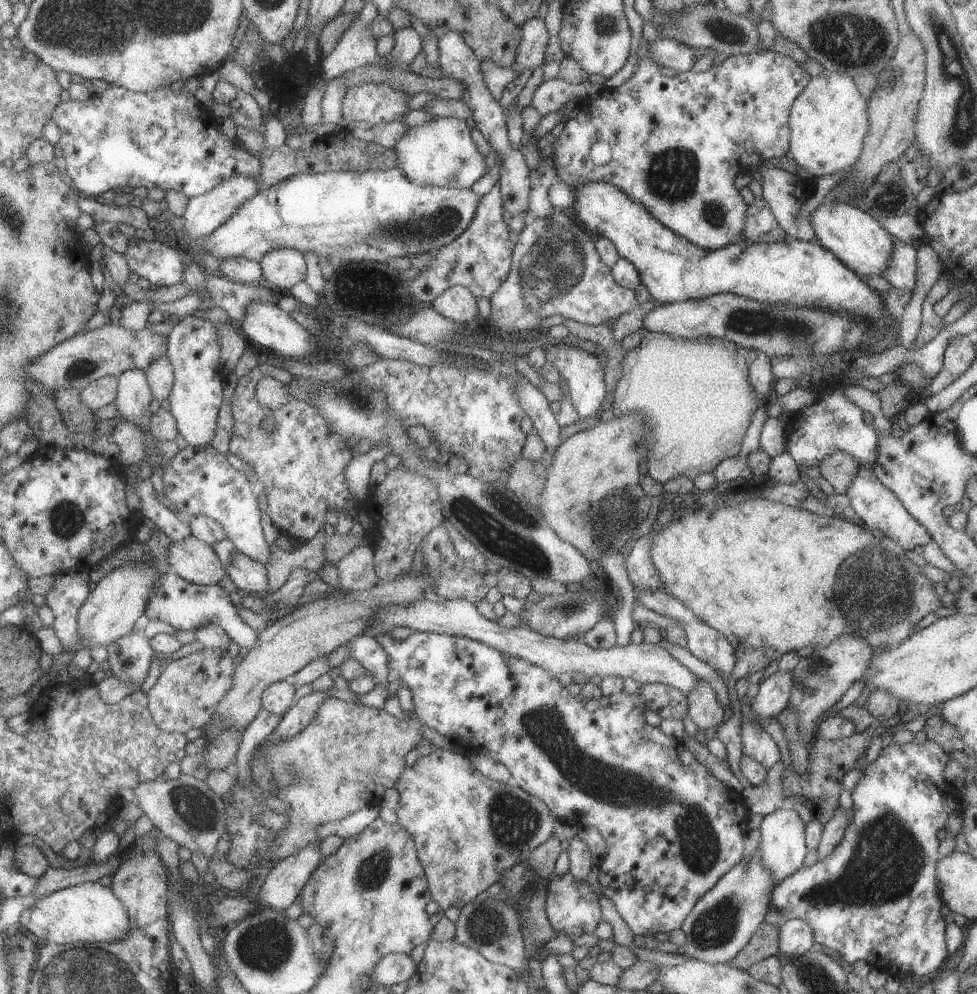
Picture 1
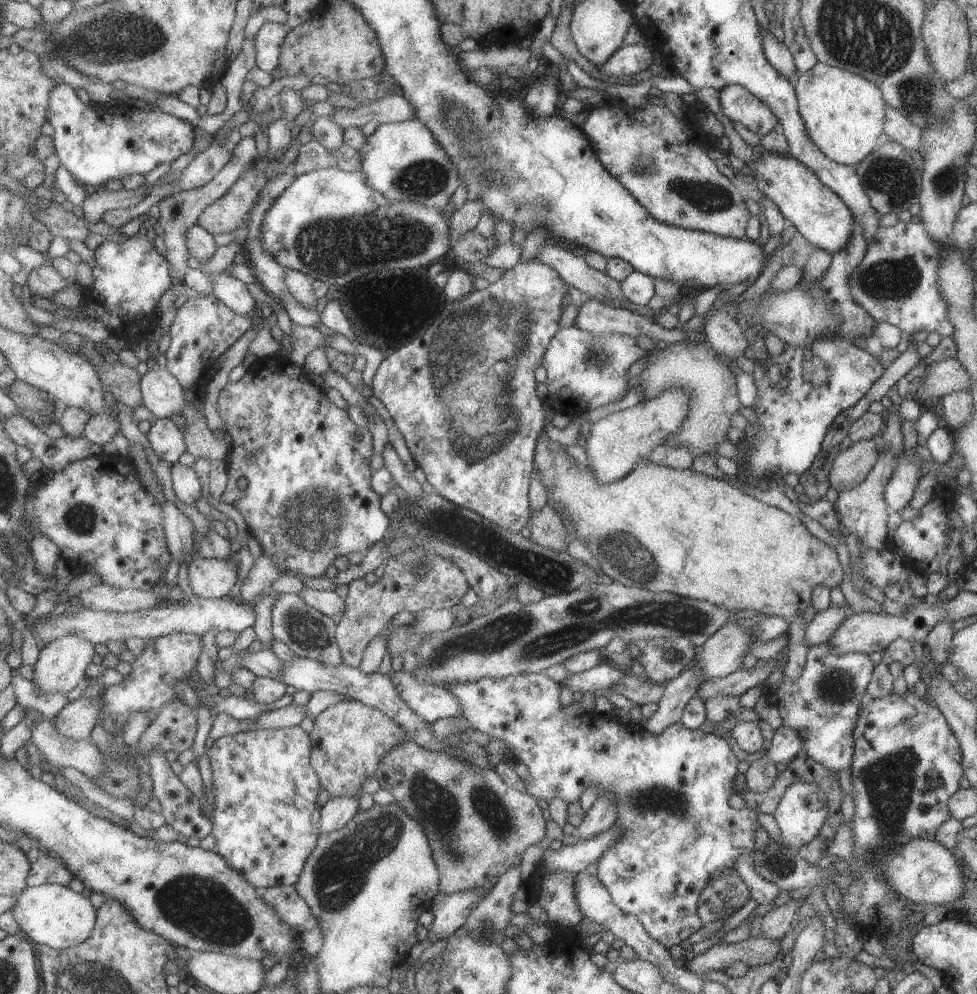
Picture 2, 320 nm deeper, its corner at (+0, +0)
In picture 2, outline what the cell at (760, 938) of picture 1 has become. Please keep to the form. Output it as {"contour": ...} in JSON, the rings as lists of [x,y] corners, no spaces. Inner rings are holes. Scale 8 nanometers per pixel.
{"contour":[[[789,899],[785,904],[765,913],[760,922],[759,936],[781,939],[794,925],[795,916],[802,900]]]}

